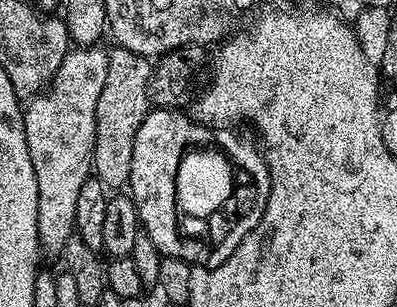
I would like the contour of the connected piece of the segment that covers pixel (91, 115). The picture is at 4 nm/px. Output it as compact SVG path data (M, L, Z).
M78 45L72 46L70 50L68 50L67 52L65 61L61 63L61 69L57 69L57 73L53 77L53 81L48 85L46 91L40 91L38 95L34 96L34 98L32 98L30 102L28 102L31 104L29 105L26 104L25 110L23 112L23 128L25 129L25 137L27 138L27 144L29 145L29 157L33 161L33 173L37 177L37 233L39 234L39 245L40 245L40 248L42 248L42 250L46 252L46 254L48 251L49 254L57 255L57 257L63 255L63 250L65 249L65 245L76 234L75 218L77 217L77 197L81 193L81 185L85 185L85 181L87 179L92 178L92 175L93 175L93 164L95 161L95 138L97 137L97 101L99 101L101 98L101 91L105 89L105 77L108 76L109 74L109 61L110 61L110 54L108 54L106 50L103 52L101 48L102 46L99 46L99 45L92 45L89 47L80 47Z

